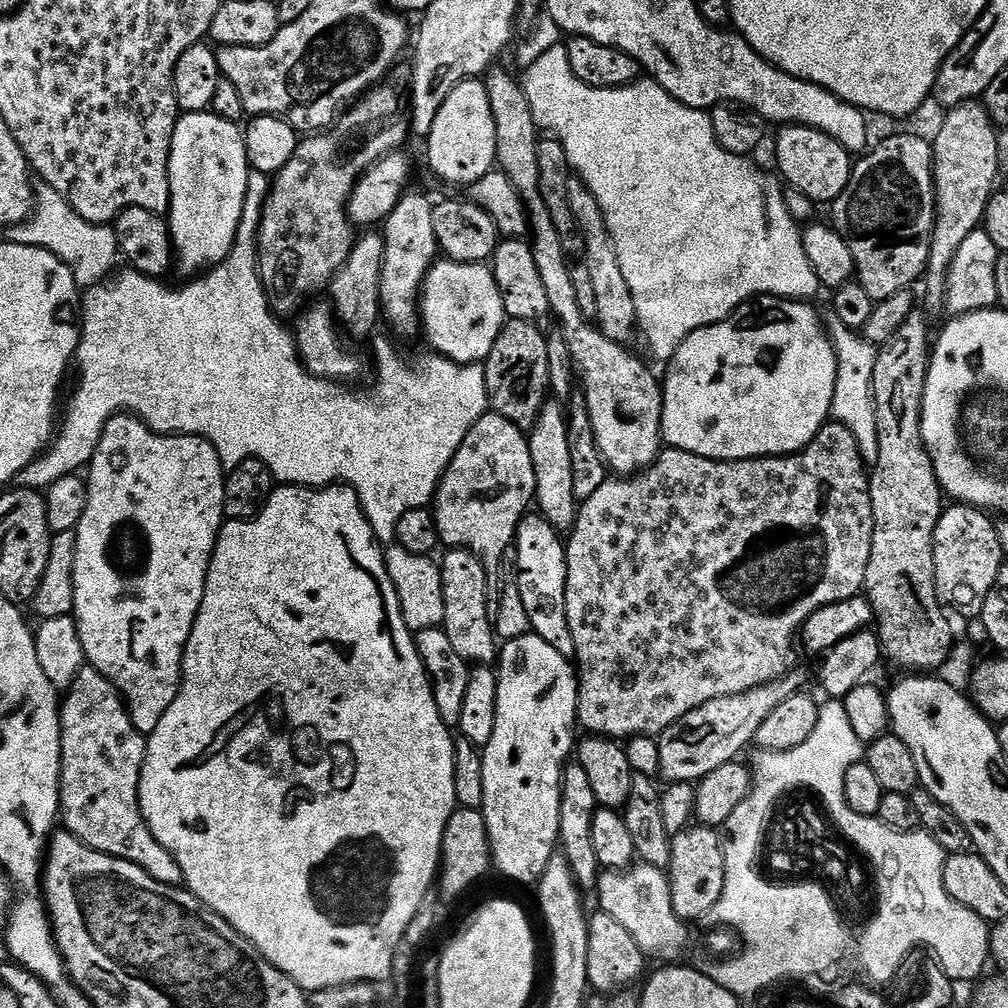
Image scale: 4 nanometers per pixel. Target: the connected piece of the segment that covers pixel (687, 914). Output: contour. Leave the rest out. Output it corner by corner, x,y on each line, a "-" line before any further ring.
689,826
683,828
677,836
672,837
670,850
670,866
666,869
670,886
670,902
674,906
674,914
685,922
700,920
711,913
712,907
722,898
722,890
726,882
726,866
724,865
724,842
721,833
707,826

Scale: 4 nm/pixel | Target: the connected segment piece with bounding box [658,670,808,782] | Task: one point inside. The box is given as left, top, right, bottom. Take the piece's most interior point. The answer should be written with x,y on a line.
712,735

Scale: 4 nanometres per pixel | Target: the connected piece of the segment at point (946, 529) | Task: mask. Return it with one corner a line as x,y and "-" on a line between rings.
953,503
941,511
934,530
936,596
945,609
975,613
990,594
1006,557
996,533
996,520
985,509

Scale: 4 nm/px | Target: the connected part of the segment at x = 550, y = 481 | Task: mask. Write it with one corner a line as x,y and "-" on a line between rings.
556,402
545,403
527,437
530,446
530,462
534,462
536,479
535,507
539,515
543,516
546,522
550,522
557,532
568,534
576,524
578,501
574,494
574,472
570,462
568,417
559,407
561,408
561,405

